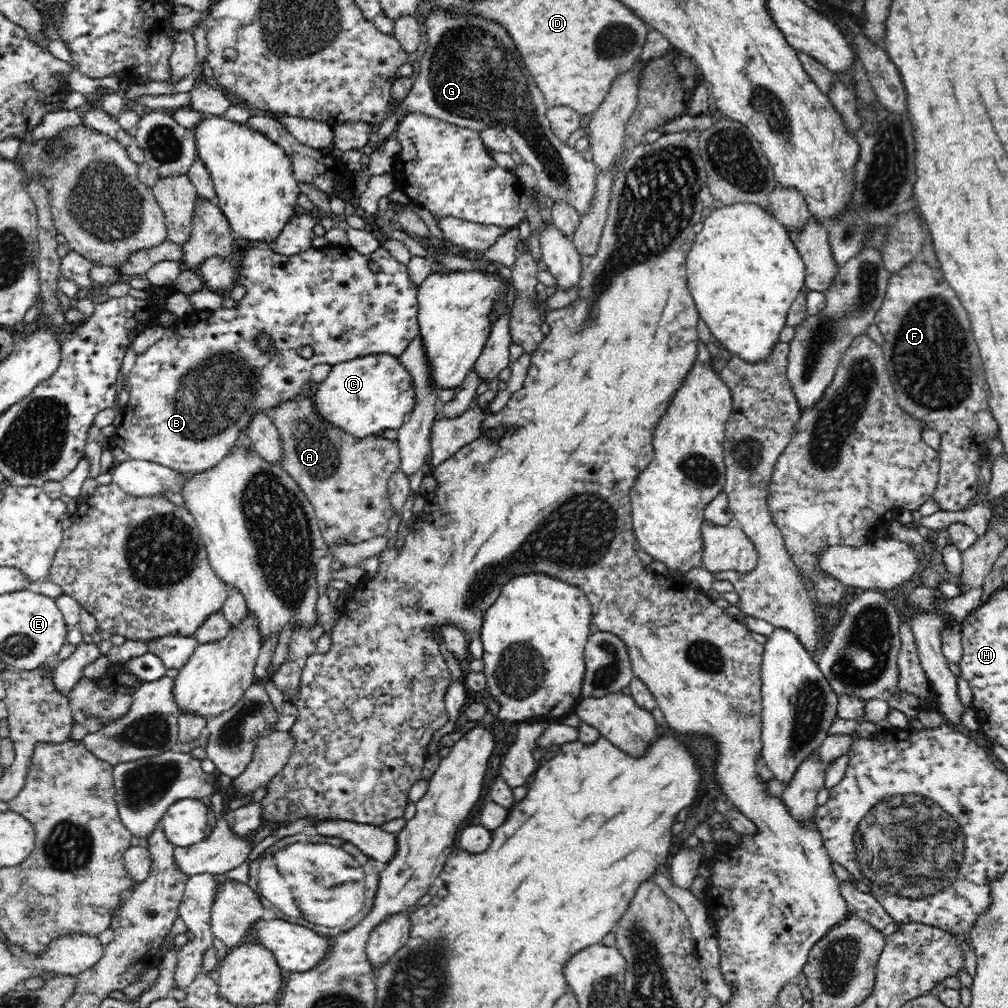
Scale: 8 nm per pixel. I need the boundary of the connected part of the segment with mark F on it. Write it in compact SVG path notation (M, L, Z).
M920 258L891 274L875 323L885 340L881 345L883 358L898 405L940 435L940 470L932 498L938 502L942 511L966 511L966 505L980 492L978 476L982 465L978 458L988 452L985 442L988 437L1000 436L998 423L990 411L990 394L983 362L970 330L968 314L962 308L955 290L946 282L943 272Z

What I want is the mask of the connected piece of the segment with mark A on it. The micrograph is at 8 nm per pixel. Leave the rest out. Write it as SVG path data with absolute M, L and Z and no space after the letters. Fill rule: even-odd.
M301 394L273 409L270 416L282 441L284 468L313 504L326 544L358 544L370 538L386 535L394 512L389 499L388 484L390 476L401 470L397 441L376 435L366 436L365 439L351 436L350 433L322 421L322 417L316 413L313 398Z

